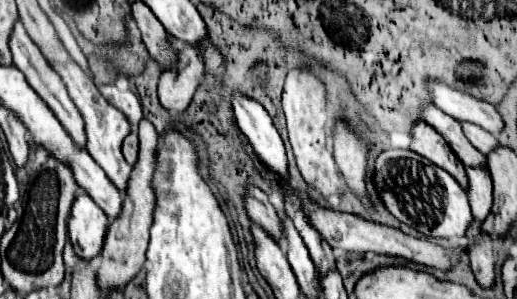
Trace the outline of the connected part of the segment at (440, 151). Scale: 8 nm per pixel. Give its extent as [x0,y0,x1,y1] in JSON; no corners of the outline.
[411,121,469,189]

